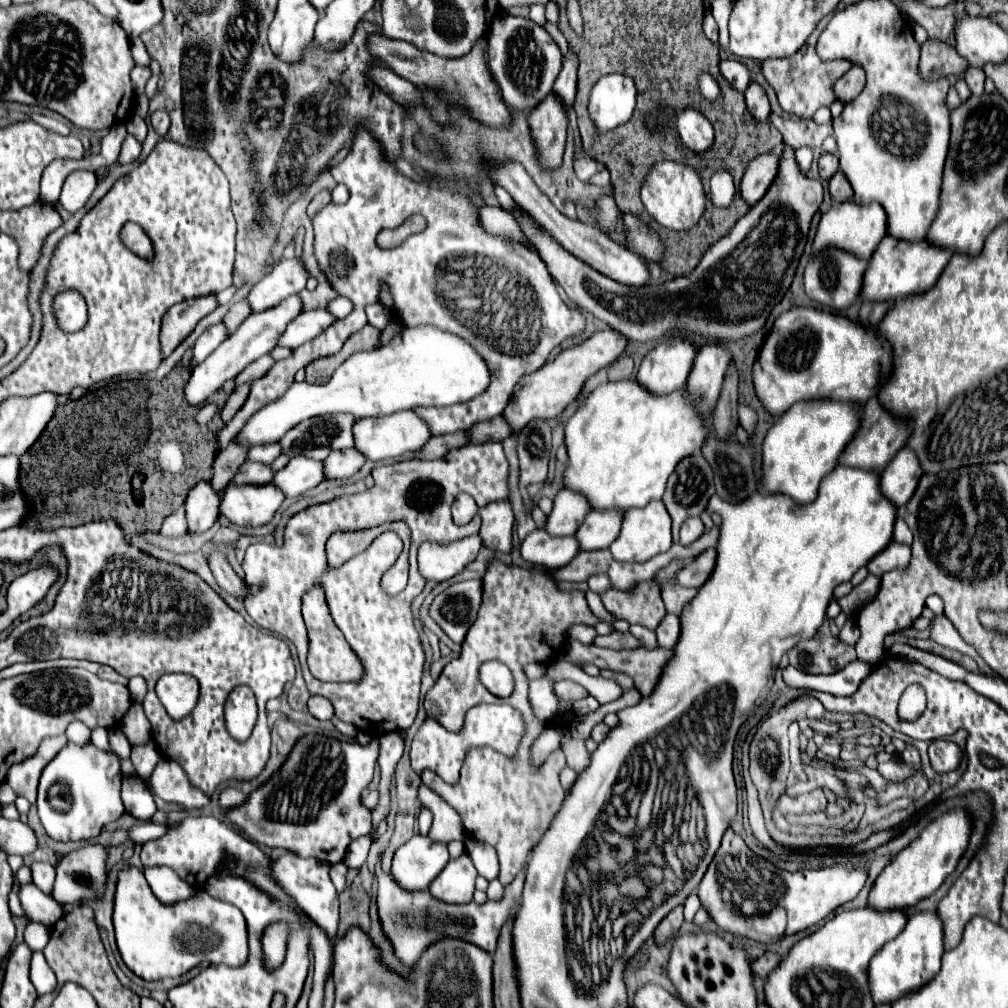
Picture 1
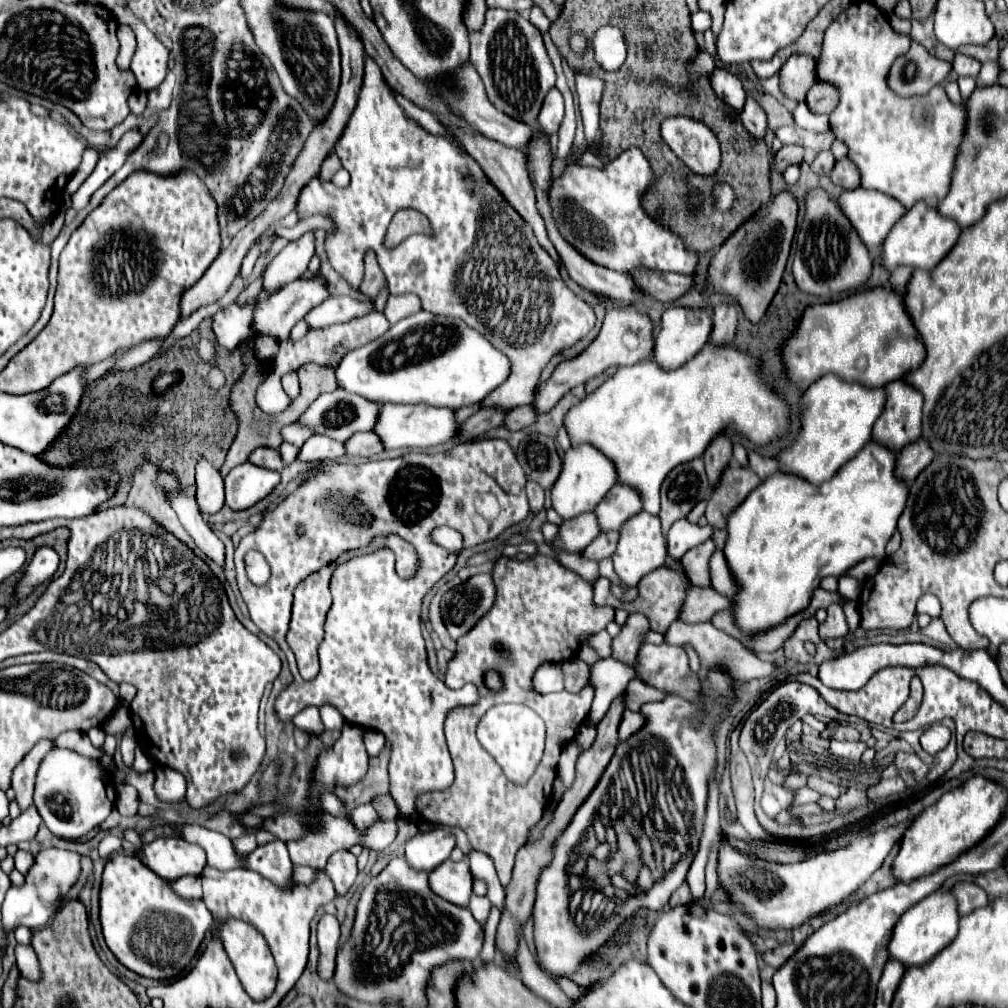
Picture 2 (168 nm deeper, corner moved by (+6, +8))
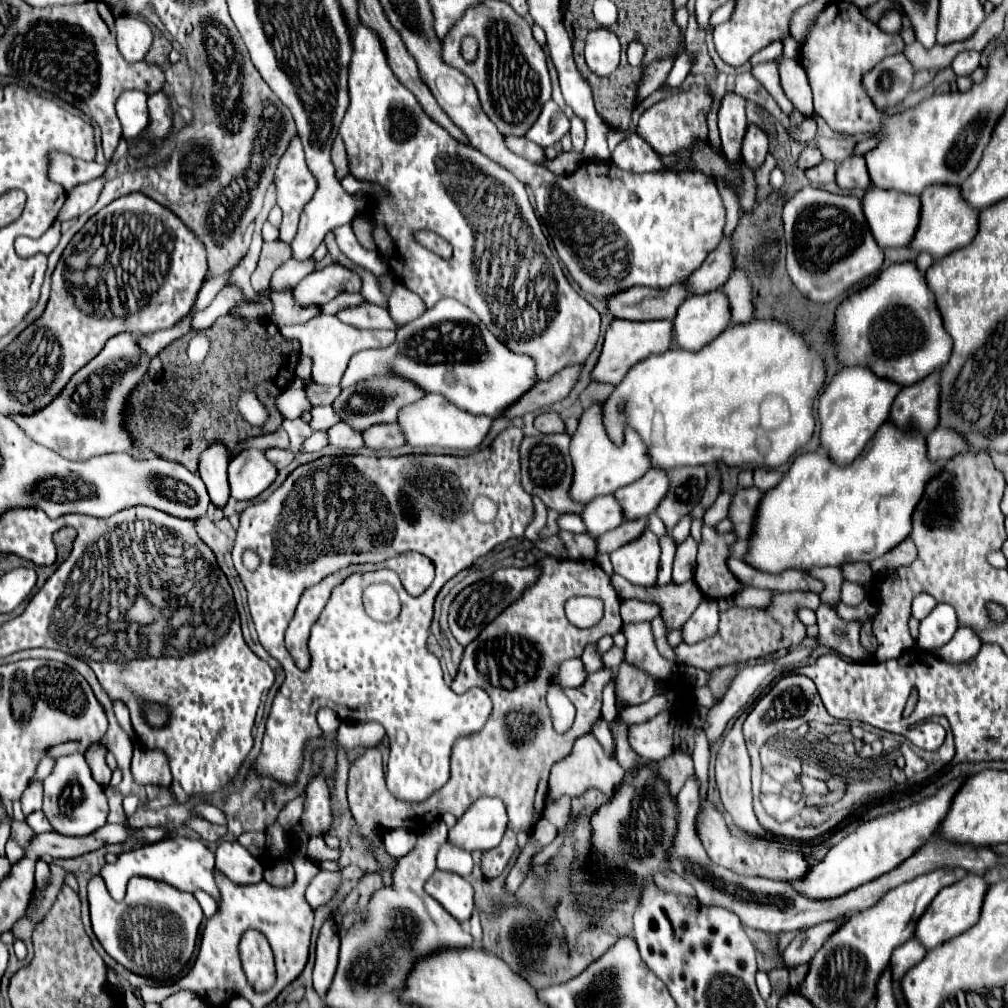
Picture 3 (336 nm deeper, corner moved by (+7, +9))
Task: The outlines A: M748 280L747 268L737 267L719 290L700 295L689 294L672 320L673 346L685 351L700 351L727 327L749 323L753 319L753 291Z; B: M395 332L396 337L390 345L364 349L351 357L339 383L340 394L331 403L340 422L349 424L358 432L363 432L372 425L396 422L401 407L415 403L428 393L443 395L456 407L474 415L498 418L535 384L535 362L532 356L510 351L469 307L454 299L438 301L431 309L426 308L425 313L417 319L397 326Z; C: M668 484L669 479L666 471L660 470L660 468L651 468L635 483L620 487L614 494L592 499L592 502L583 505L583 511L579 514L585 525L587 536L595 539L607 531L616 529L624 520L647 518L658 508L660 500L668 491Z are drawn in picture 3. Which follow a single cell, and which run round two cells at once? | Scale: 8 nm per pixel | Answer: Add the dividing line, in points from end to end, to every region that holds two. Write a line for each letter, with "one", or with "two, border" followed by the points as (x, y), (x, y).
A: two, border (718, 290), (727, 299), (729, 325)
B: two, border (341, 390), (365, 379), (392, 374), (408, 379), (424, 393)
C: two, border (613, 494), (619, 507), (624, 519)

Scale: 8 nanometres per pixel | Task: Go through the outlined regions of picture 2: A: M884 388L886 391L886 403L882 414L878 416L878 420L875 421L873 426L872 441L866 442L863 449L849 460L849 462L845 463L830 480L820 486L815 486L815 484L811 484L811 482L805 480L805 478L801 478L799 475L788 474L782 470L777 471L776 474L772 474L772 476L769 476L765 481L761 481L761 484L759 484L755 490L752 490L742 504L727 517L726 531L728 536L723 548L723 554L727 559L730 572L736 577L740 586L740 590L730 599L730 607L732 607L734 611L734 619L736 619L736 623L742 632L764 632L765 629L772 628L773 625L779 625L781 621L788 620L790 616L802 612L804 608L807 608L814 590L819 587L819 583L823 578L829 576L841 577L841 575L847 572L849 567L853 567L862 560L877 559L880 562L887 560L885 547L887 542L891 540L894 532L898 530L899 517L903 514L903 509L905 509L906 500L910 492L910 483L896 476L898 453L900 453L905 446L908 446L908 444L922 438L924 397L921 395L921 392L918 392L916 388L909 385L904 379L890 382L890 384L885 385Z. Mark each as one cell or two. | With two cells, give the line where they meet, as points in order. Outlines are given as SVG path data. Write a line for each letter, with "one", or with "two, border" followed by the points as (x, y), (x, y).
A: two, border (872, 441), (876, 440), (897, 453)

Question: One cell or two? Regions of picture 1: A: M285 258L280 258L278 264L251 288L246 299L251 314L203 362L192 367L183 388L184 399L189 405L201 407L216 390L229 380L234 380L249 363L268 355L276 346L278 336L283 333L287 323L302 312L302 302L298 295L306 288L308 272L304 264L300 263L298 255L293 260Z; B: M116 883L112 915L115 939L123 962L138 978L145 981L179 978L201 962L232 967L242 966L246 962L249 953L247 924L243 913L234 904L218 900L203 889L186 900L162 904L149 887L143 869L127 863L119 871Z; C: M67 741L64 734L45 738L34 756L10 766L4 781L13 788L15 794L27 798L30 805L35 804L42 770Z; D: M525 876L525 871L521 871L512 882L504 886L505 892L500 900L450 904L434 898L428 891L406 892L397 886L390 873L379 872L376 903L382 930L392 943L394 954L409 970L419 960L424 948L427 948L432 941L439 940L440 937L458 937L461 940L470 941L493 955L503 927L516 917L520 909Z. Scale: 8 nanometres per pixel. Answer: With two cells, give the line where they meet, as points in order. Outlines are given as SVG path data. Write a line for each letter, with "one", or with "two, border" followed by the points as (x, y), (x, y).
A: two, border (297, 295), (288, 295), (273, 307), (251, 313)
B: one
C: one
D: one

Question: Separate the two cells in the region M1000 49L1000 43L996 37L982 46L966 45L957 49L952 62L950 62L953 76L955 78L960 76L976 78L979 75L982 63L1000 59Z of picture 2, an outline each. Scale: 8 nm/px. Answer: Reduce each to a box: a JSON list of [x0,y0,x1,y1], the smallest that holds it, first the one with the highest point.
[[956,37,1001,63],[952,53,982,78]]

